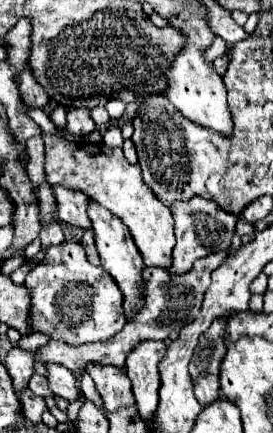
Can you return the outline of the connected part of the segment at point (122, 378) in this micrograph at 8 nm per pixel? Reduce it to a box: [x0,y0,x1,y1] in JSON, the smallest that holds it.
[86,365,136,413]

